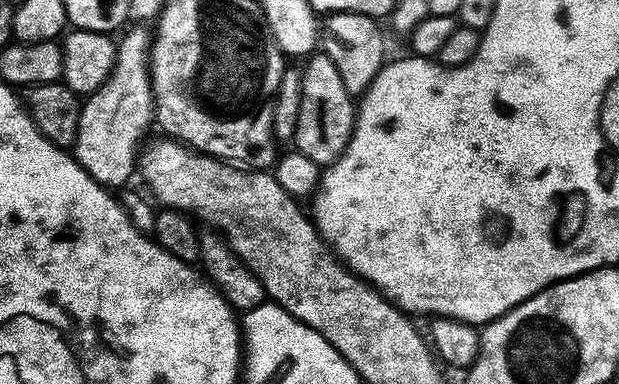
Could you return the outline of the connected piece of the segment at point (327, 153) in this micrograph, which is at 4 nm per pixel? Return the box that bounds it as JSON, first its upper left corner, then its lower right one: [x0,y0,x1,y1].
[294,52,357,164]

